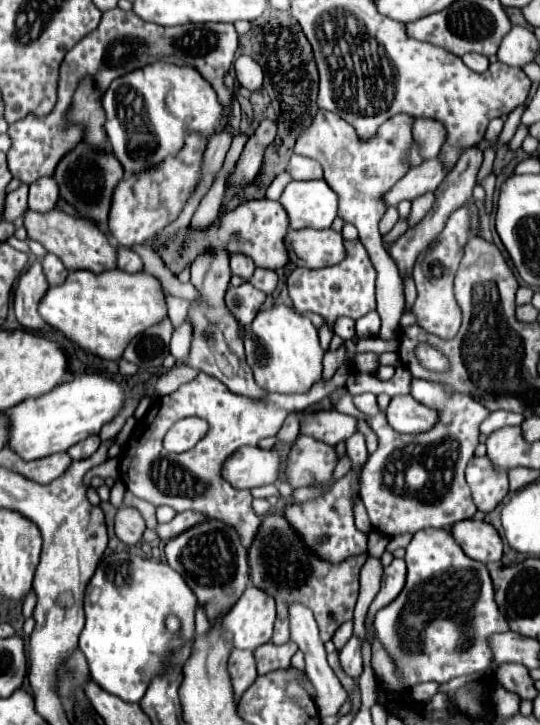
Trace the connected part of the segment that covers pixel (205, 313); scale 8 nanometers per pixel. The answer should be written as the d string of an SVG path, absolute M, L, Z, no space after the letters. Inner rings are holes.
M223 250L205 252L191 264L191 284L197 288L199 298L195 302L191 302L187 320L191 322L191 328L195 330L195 334L191 340L191 354L187 356L187 362L177 360L175 366L185 364L191 368L197 368L197 370L221 380L235 394L261 398L261 396L265 396L265 392L255 384L251 370L245 364L243 326L227 310L227 304L225 304L225 292L229 288L229 280L231 280L229 256Z

